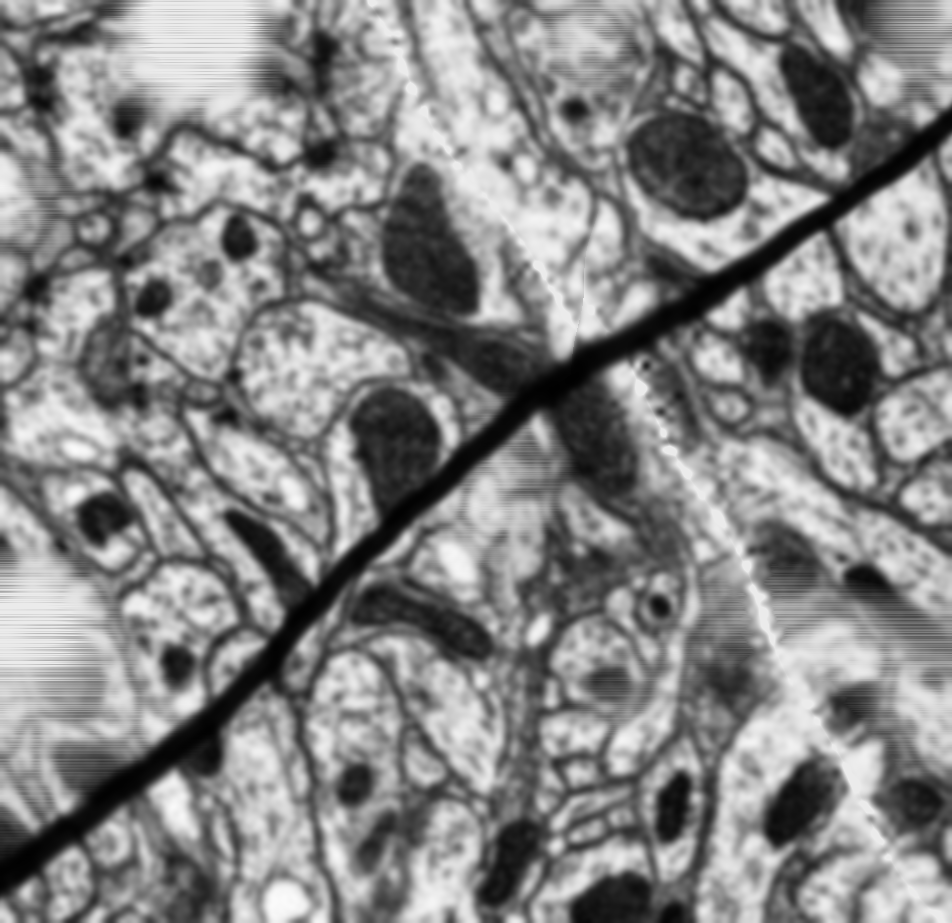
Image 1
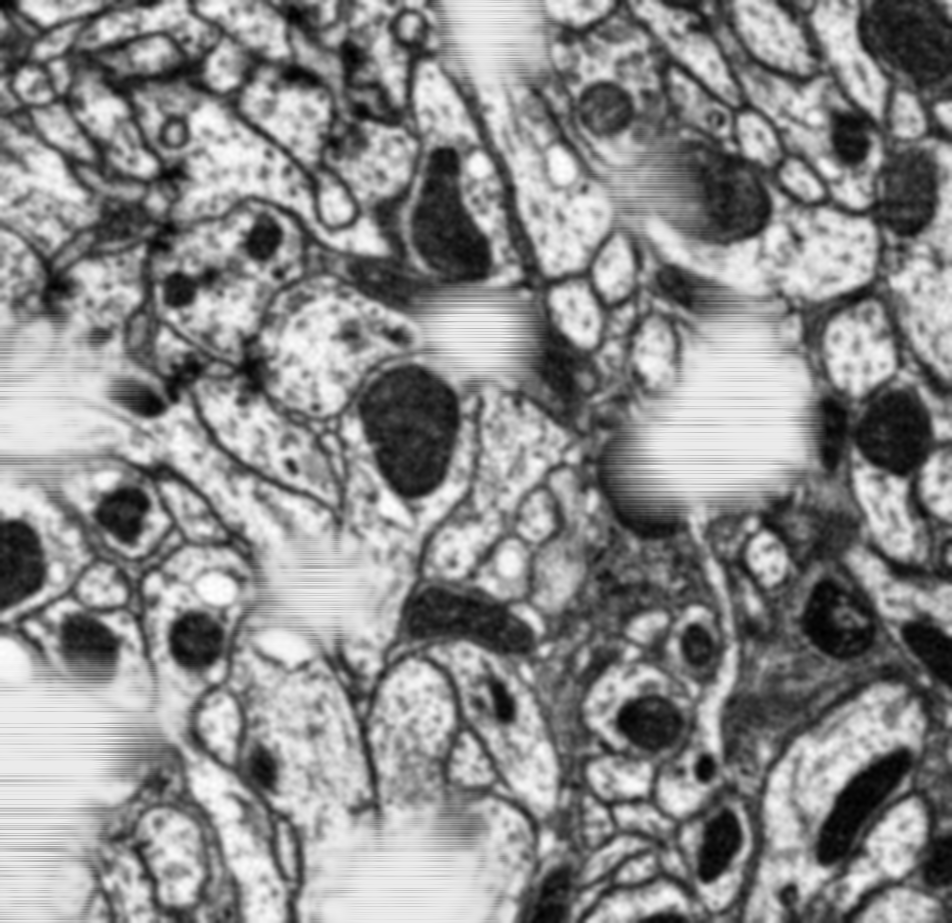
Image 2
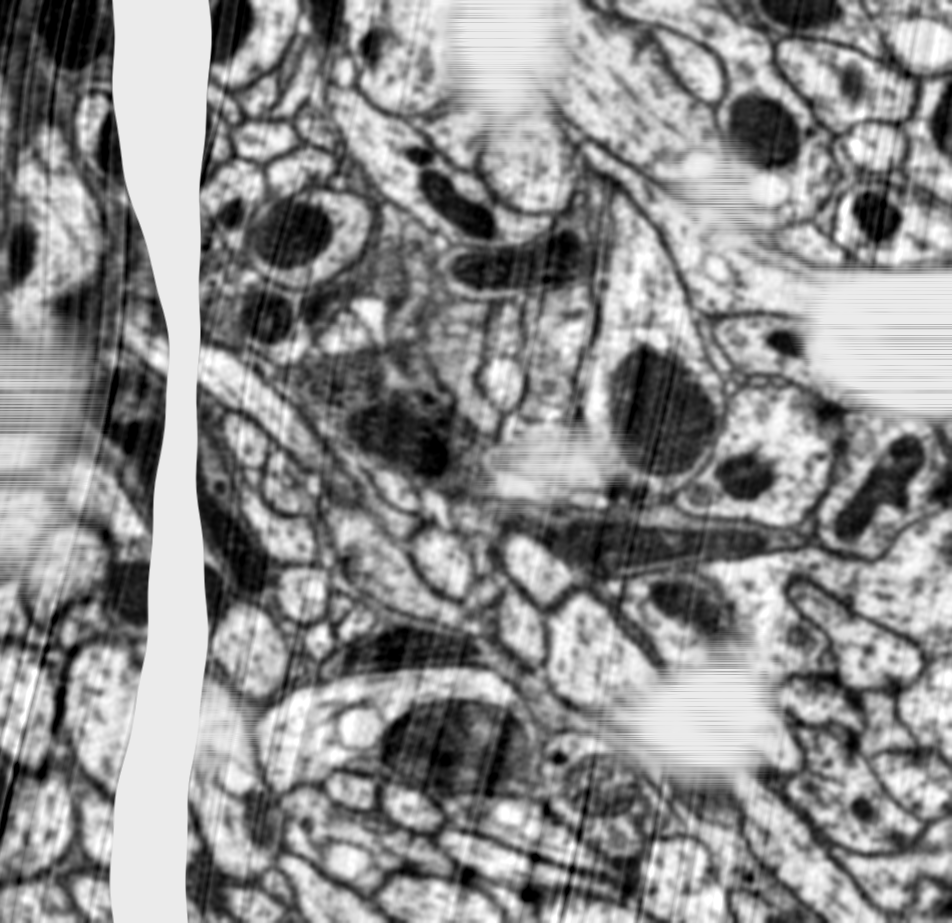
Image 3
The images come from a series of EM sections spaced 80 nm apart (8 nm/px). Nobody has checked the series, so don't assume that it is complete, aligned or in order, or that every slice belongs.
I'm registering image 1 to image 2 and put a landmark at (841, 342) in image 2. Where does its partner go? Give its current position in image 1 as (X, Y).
(780, 273)

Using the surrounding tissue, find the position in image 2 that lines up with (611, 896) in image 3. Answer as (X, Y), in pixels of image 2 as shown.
(642, 4)

